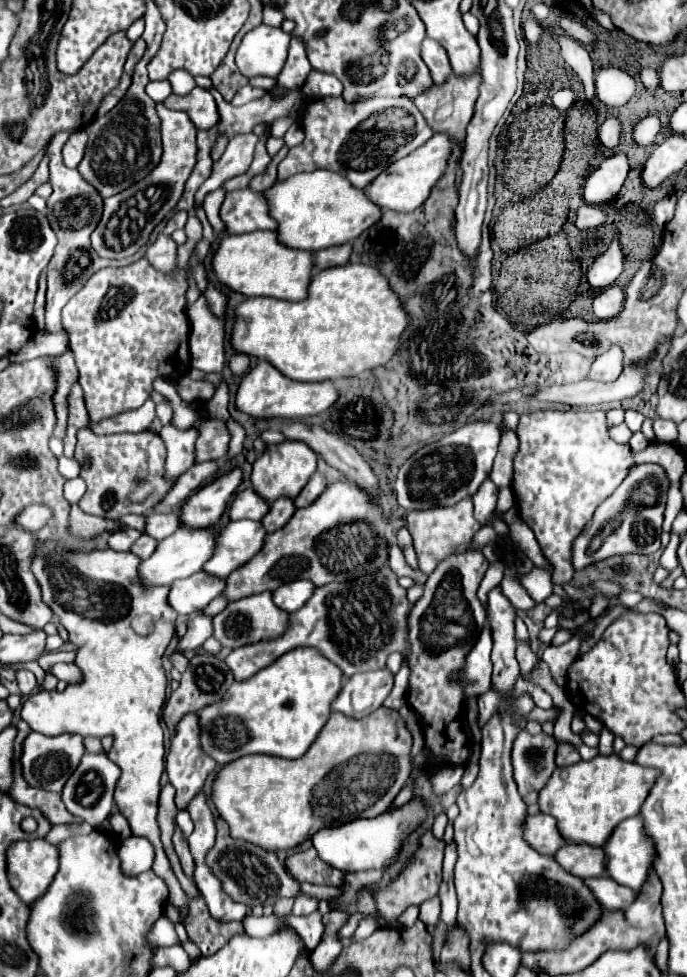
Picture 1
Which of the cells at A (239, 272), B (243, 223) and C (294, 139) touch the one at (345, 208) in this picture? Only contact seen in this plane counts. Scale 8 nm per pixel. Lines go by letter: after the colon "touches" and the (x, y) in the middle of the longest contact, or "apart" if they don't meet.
A: touches (292, 247)
B: touches (270, 209)
C: apart

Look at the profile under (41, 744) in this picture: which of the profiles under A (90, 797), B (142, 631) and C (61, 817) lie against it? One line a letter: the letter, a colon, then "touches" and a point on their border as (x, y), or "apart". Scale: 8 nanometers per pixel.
A: touches (73, 772)
B: touches (58, 735)
C: touches (39, 788)

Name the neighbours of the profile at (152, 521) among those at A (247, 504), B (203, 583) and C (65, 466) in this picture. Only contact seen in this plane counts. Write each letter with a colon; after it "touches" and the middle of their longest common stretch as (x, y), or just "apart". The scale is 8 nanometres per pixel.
A: apart
B: apart
C: apart

